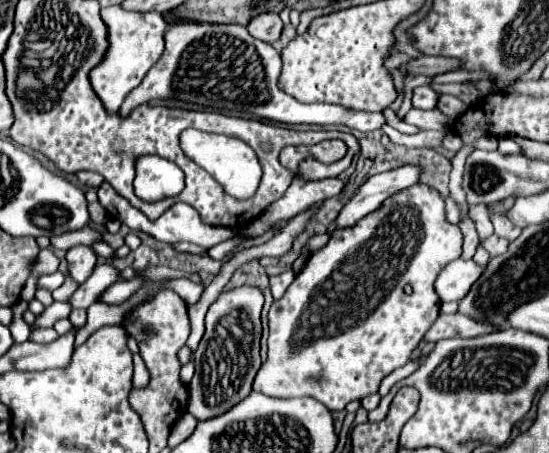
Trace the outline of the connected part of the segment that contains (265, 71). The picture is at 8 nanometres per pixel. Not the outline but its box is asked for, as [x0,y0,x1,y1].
[119,21,386,131]

